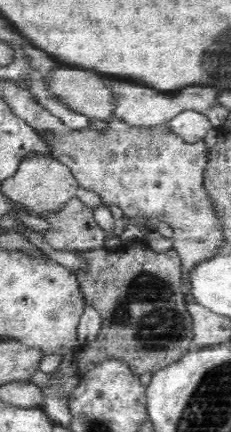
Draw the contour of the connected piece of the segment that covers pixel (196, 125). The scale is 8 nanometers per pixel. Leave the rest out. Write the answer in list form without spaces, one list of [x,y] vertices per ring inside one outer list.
[[[194,109],[184,110],[184,112],[176,114],[168,123],[170,123],[170,129],[180,135],[187,143],[195,143],[204,139],[206,132],[213,128],[206,113]]]

